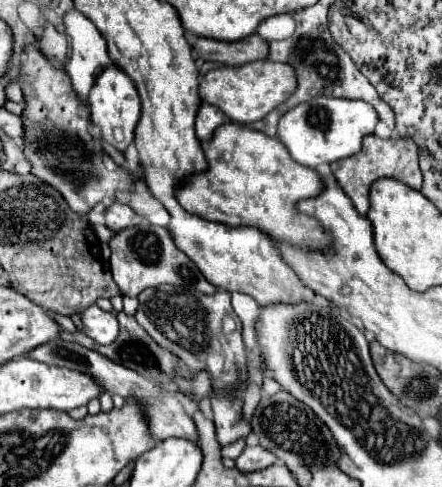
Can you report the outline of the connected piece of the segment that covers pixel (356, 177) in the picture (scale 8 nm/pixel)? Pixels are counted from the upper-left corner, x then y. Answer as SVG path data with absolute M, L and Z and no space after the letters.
M366 135L362 151L348 157L348 159L332 163L332 173L338 181L338 185L342 187L342 191L348 193L356 211L362 217L368 211L368 189L376 179L392 177L392 179L402 179L402 183L406 183L412 189L422 187L422 173L420 173L420 167L418 167L418 147L414 145L414 141L410 141L410 137L380 139L376 135Z

